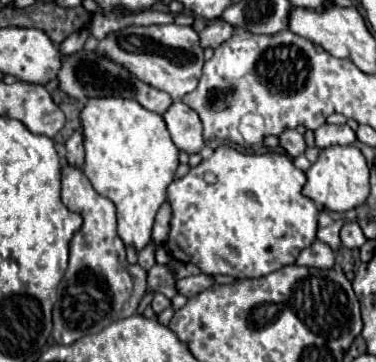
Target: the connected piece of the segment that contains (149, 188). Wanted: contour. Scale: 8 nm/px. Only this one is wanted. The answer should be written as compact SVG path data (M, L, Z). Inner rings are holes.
M87 99L79 119L85 147L83 173L99 195L115 203L119 237L125 245L133 243L139 251L151 243L155 213L167 199L167 185L173 181L175 169L179 167L179 149L173 145L163 117L147 111L135 99Z

